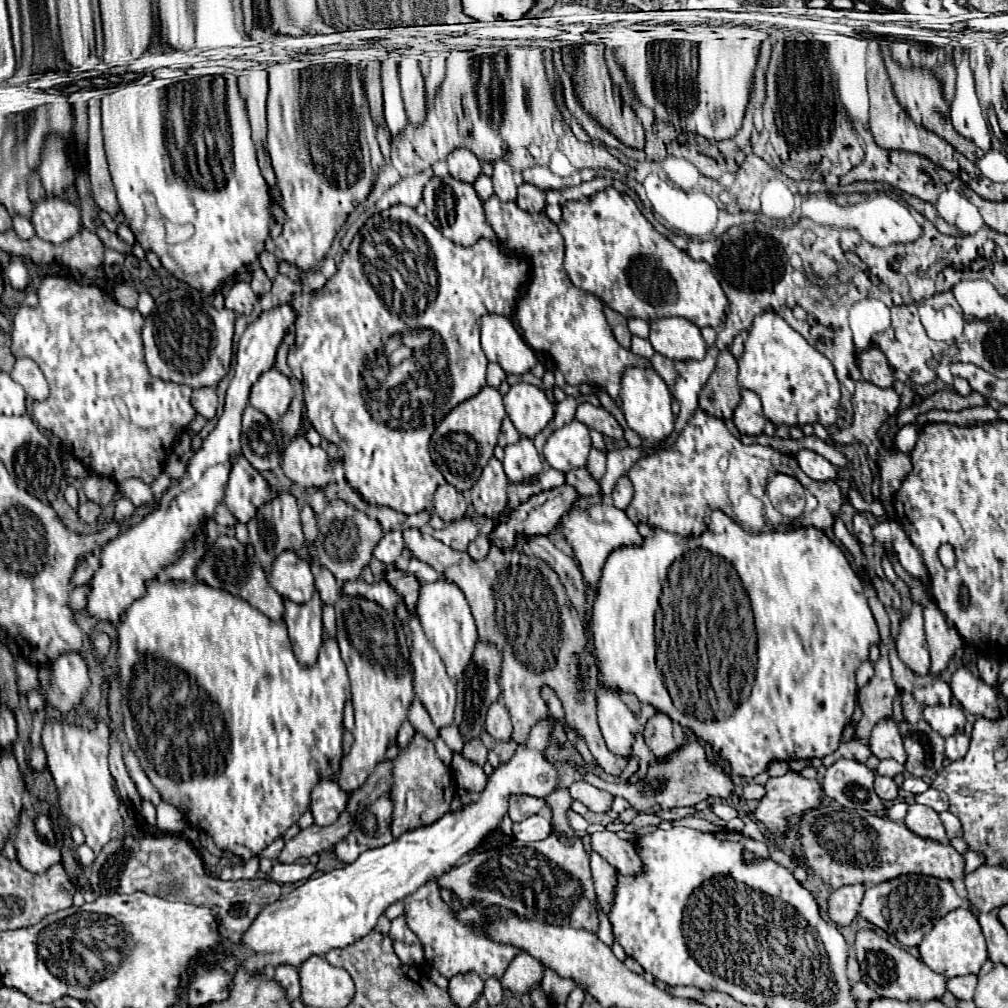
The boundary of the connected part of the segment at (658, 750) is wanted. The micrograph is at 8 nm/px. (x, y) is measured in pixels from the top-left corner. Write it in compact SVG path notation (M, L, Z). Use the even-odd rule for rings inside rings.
M657 713L647 721L643 729L643 739L657 761L665 761L673 751L685 745L683 727L671 721L665 713Z

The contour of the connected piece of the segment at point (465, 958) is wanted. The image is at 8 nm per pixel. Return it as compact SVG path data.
M429 881L423 887L419 887L413 895L403 899L405 903L405 917L409 929L421 939L425 947L425 961L435 967L445 979L451 979L459 973L477 973L483 981L489 977L501 977L507 969L507 965L513 961L521 949L513 945L501 945L495 943L485 931L481 931L477 925L461 923L457 915L453 915L453 907L449 907L441 895L437 881Z

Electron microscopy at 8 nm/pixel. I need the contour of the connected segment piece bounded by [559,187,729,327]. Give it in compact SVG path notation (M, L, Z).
M607 187L593 197L567 201L563 205L559 231L565 239L565 271L569 279L577 287L597 295L607 307L621 313L623 317L637 317L643 321L683 317L697 327L717 327L721 323L721 317L725 315L729 303L717 277L713 275L713 269L705 261L693 261L685 251L677 249L667 237L655 231L629 195Z

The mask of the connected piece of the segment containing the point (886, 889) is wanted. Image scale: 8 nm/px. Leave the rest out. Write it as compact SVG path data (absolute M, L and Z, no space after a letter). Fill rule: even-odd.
M899 875L897 879L867 887L859 913L873 925L893 935L903 947L915 947L921 943L923 931L931 931L933 921L939 921L949 911L965 905L967 899L963 899L955 891L953 881L935 879L927 875Z

